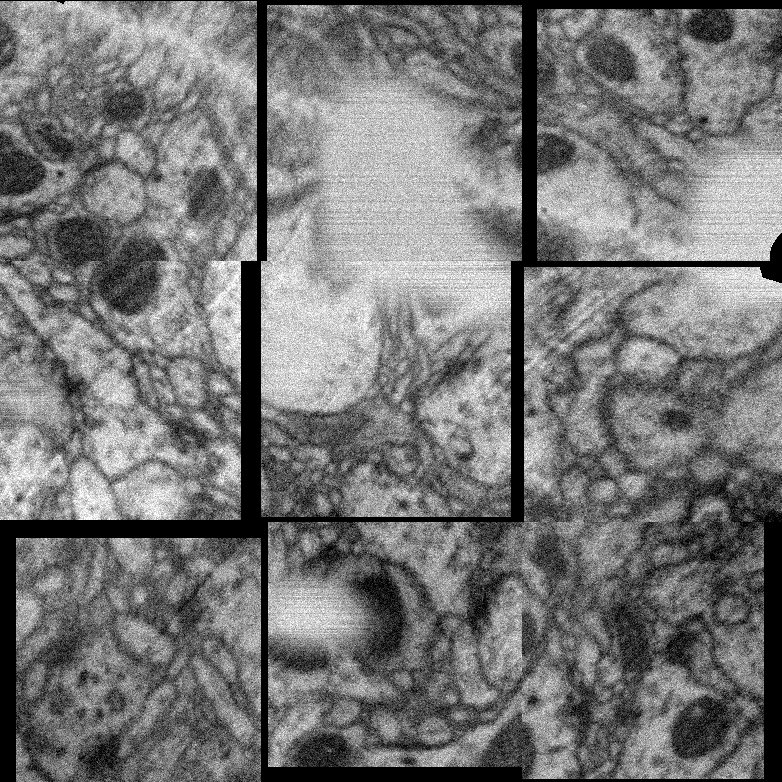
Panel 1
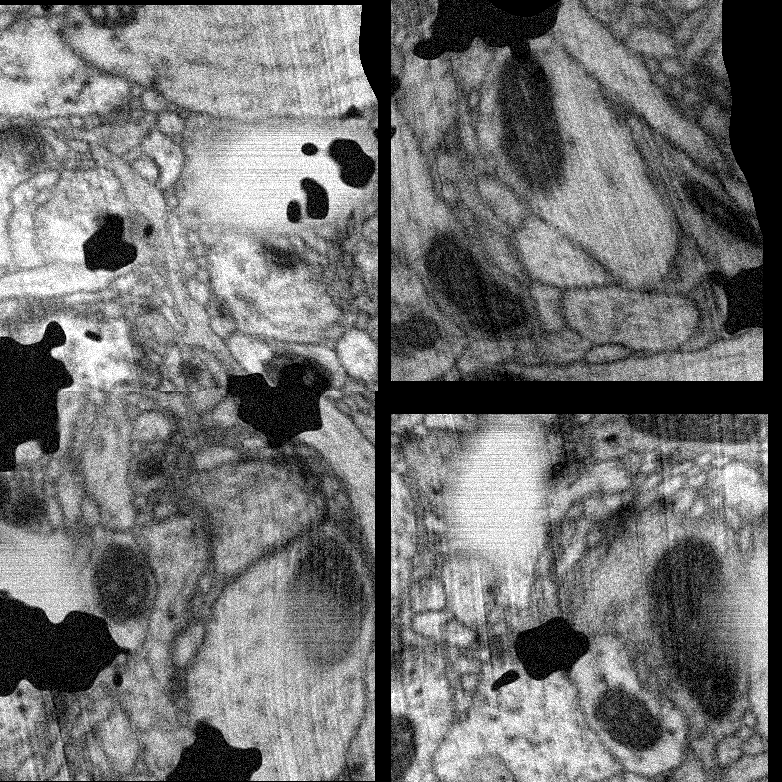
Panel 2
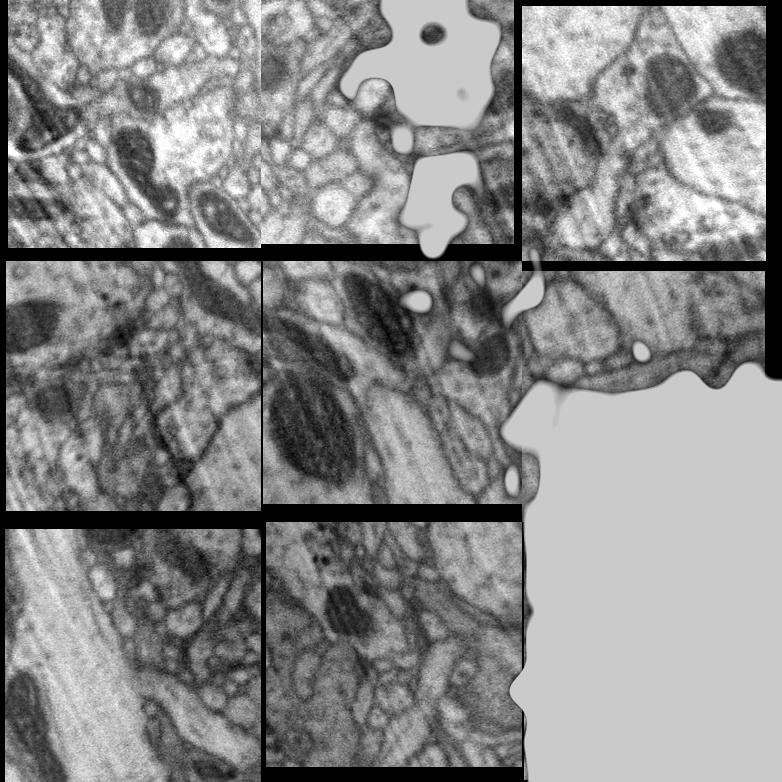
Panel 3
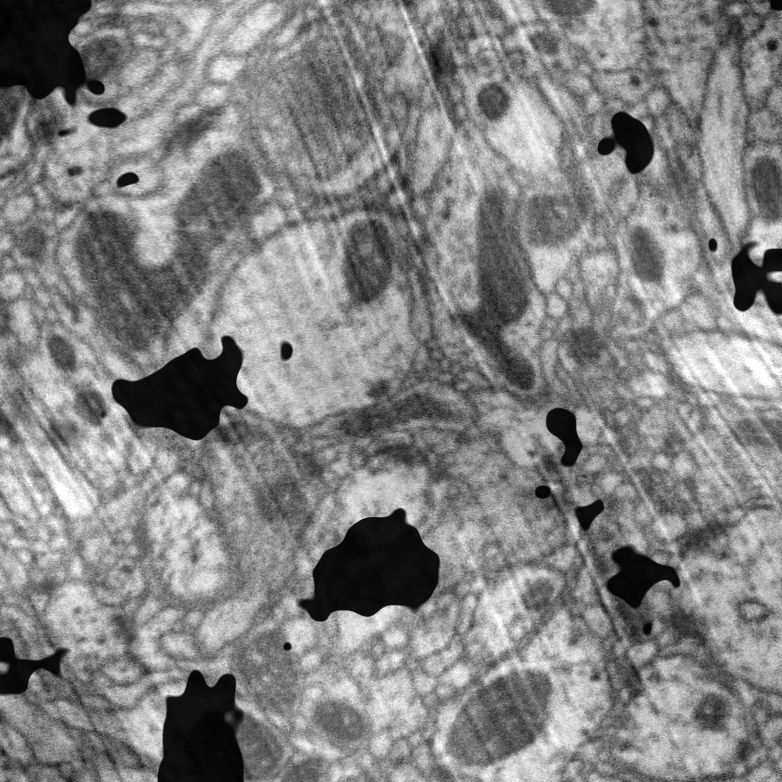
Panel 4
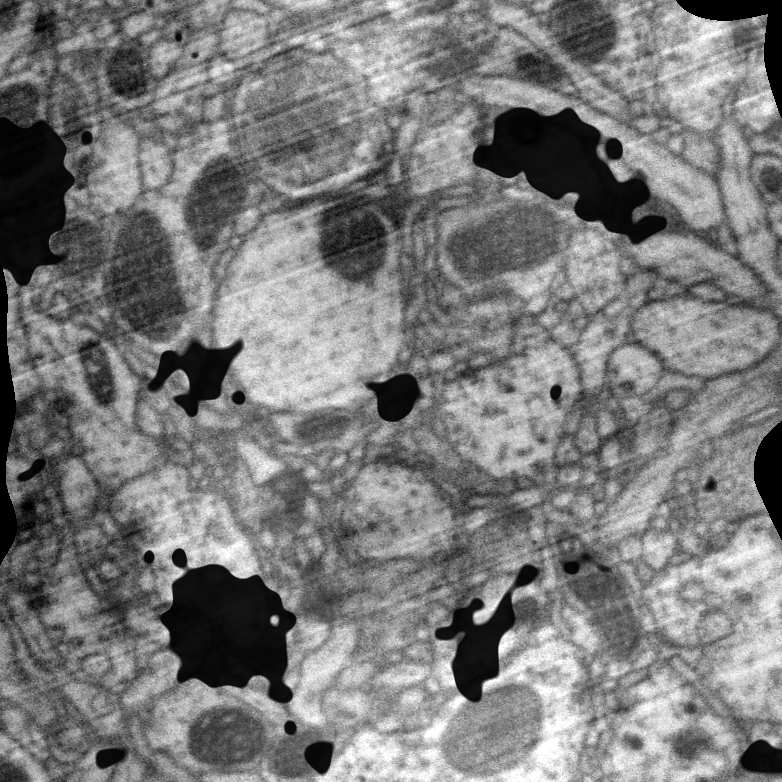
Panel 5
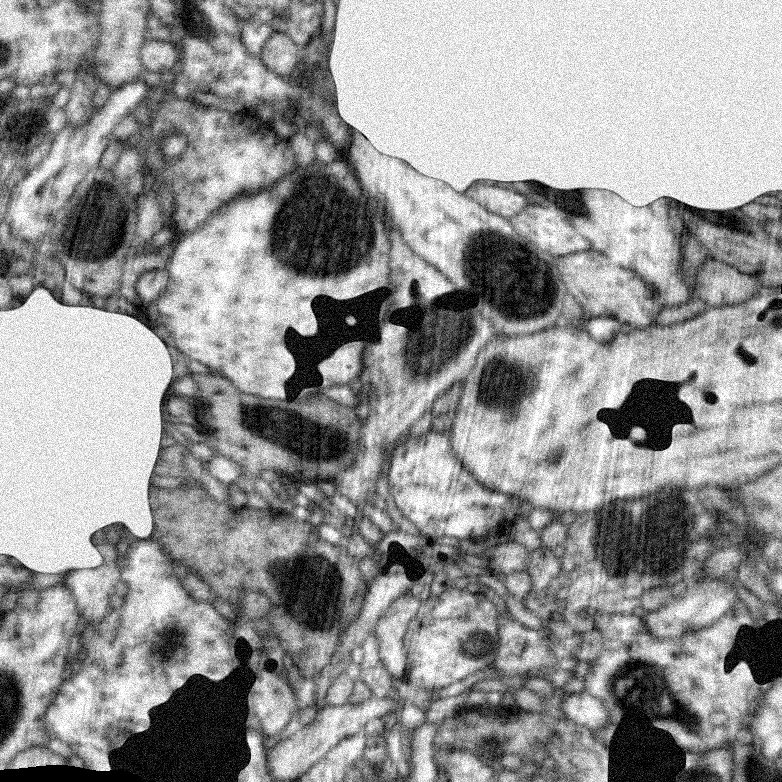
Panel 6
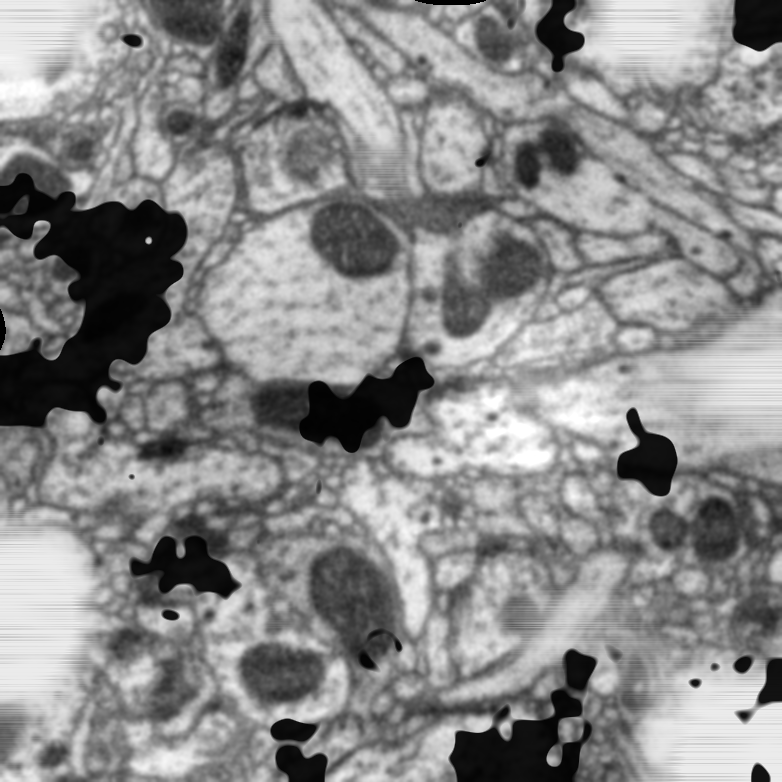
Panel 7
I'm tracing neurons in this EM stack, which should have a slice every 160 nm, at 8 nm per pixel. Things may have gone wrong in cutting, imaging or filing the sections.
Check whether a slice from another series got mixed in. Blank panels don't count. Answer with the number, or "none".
none

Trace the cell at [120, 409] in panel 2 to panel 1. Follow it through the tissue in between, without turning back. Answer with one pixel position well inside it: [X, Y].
[131, 150]

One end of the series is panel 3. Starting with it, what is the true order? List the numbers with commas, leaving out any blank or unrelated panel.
3, 6, 2, 7, 1, 5, 4

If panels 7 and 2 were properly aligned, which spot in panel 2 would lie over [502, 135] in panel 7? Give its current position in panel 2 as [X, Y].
[475, 83]

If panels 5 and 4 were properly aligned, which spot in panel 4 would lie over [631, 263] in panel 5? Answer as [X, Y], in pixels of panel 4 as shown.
[628, 283]

